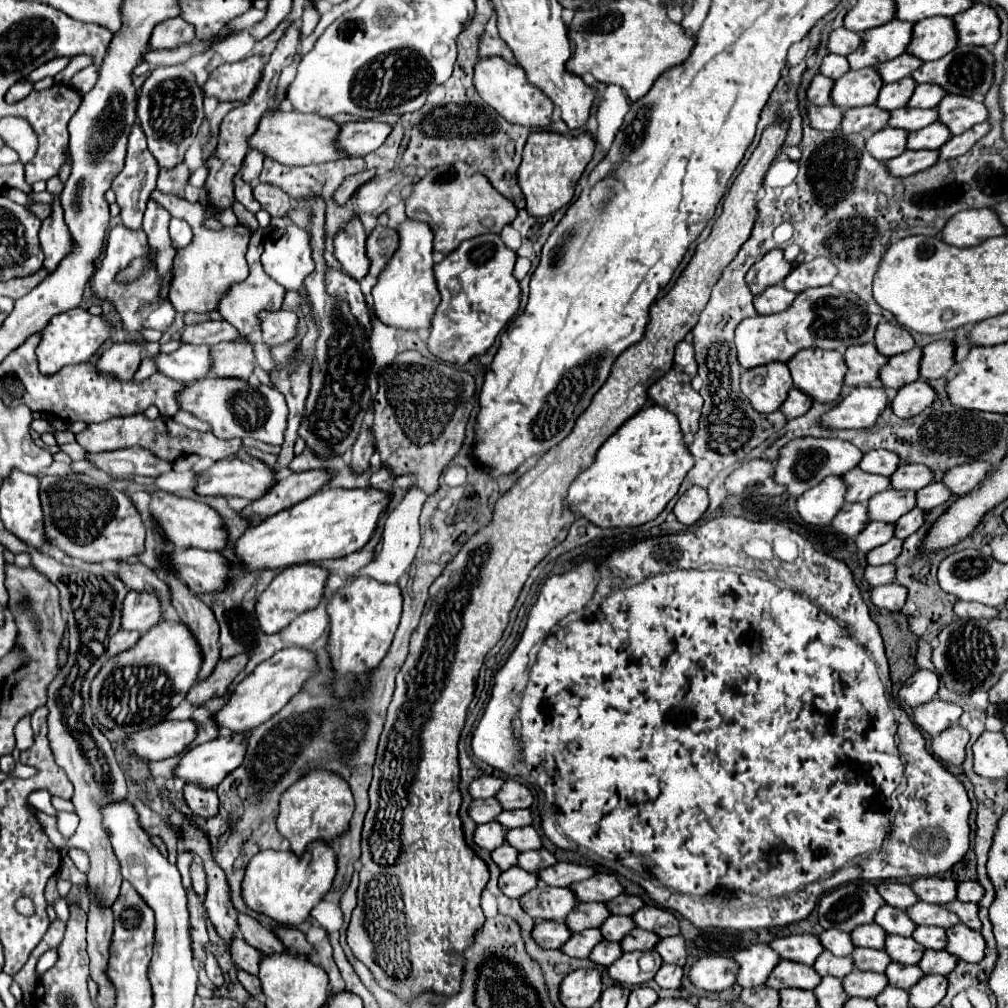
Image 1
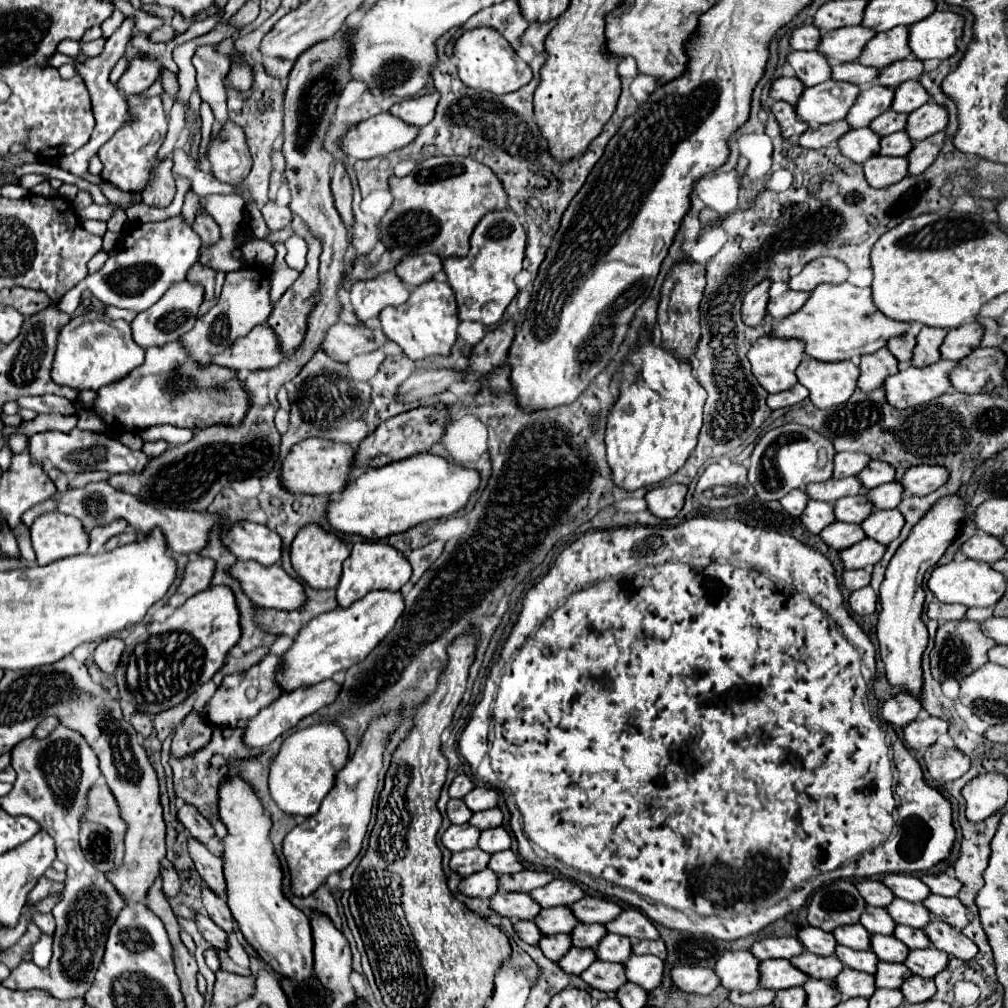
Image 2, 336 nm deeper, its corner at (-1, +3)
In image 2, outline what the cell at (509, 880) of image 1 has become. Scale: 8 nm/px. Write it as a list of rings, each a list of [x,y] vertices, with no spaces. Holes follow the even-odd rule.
[[[485,868],[481,872],[475,872],[473,876],[467,876],[459,890],[467,896],[479,896],[479,898],[491,898],[499,892],[499,880],[497,874],[491,872],[491,868]]]

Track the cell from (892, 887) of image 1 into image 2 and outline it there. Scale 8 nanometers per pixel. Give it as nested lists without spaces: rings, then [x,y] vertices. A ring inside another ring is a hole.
[[[869,878],[859,880],[857,888],[859,888],[859,894],[865,898],[865,902],[871,906],[887,908],[895,898],[893,892],[889,892],[889,888],[881,880],[869,880]]]

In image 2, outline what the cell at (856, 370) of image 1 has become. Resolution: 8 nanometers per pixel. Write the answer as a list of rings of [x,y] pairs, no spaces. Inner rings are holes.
[[[881,348],[875,354],[861,356],[861,376],[857,380],[857,386],[861,390],[881,388],[887,376],[899,372],[897,366],[899,366],[897,358],[887,348]]]

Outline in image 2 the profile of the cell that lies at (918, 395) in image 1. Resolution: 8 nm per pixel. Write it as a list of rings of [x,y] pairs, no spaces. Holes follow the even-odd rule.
[[[975,348],[951,370],[949,380],[957,392],[987,392],[1003,384],[1007,356],[999,348]]]

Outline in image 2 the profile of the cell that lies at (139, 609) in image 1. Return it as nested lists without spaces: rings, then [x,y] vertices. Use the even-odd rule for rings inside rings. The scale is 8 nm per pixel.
[[[197,558],[195,562],[187,562],[185,572],[183,572],[183,580],[177,586],[175,594],[169,598],[167,606],[169,608],[179,608],[179,606],[185,604],[187,598],[191,598],[191,596],[199,594],[201,590],[205,590],[211,582],[213,568],[215,568],[215,564],[209,558]]]

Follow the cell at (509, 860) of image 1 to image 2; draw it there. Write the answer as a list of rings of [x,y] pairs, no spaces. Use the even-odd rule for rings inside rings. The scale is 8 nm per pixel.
[[[471,848],[471,850],[463,850],[463,852],[453,854],[451,868],[457,870],[461,876],[469,876],[469,874],[485,870],[489,860],[491,860],[491,854],[483,852],[481,848]]]

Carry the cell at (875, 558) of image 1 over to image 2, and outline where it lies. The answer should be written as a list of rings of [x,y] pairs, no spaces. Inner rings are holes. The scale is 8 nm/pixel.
[[[865,538],[851,548],[841,552],[841,560],[845,568],[865,568],[865,566],[875,566],[883,554],[885,554],[885,544],[879,544],[873,538]]]

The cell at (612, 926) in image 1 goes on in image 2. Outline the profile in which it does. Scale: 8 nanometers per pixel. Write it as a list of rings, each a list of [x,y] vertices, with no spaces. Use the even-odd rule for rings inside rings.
[[[577,924],[577,928],[571,932],[571,938],[577,948],[595,948],[605,934],[607,928],[603,924]]]

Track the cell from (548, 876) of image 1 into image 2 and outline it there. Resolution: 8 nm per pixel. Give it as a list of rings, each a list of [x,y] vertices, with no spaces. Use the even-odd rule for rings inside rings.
[[[523,870],[517,874],[501,874],[499,876],[499,888],[507,892],[531,892],[535,888],[541,888],[549,884],[553,876],[549,872],[537,872],[537,870]]]

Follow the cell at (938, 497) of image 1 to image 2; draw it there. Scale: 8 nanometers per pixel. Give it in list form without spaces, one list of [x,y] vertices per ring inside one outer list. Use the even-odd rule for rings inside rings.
[[[889,482],[889,484],[881,484],[873,490],[865,490],[869,500],[873,502],[875,508],[879,510],[891,510],[891,508],[897,508],[899,502],[903,500],[903,486],[901,482]]]

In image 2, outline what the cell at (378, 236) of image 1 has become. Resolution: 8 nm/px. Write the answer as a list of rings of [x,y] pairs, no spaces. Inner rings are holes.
[[[413,254],[405,256],[395,266],[395,274],[403,280],[405,286],[415,288],[415,284],[423,284],[425,280],[433,278],[441,268],[441,260],[435,254]]]

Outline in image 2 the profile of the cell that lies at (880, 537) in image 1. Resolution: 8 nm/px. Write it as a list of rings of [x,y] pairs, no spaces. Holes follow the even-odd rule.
[[[833,522],[825,532],[821,532],[823,540],[835,548],[835,550],[845,550],[865,538],[865,532],[861,530],[859,524],[847,524],[847,522]]]

